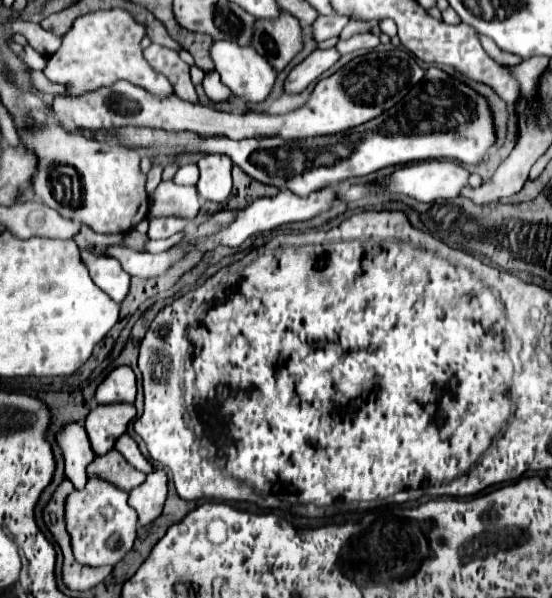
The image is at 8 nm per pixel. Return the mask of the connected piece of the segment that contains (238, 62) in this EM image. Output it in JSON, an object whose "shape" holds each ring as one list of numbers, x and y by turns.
{"shape":[[227,39,213,41,213,45,209,47,209,55,215,63,217,73,221,75,223,85,227,85,237,97,243,97,243,99,253,101,253,103,267,99,267,95,271,93,271,87,275,83,275,71,265,61,265,57,261,57,253,47,241,47,235,41,227,41]]}

